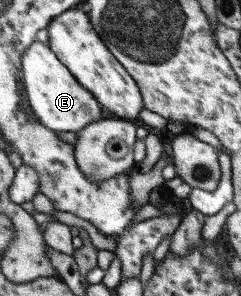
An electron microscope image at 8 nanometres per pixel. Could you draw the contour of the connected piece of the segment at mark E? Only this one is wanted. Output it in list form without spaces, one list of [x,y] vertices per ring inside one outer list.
[[[33,41],[21,53],[21,79],[30,111],[37,122],[51,132],[77,133],[93,121],[101,119],[101,105],[77,83],[68,69],[49,50],[47,44]]]

